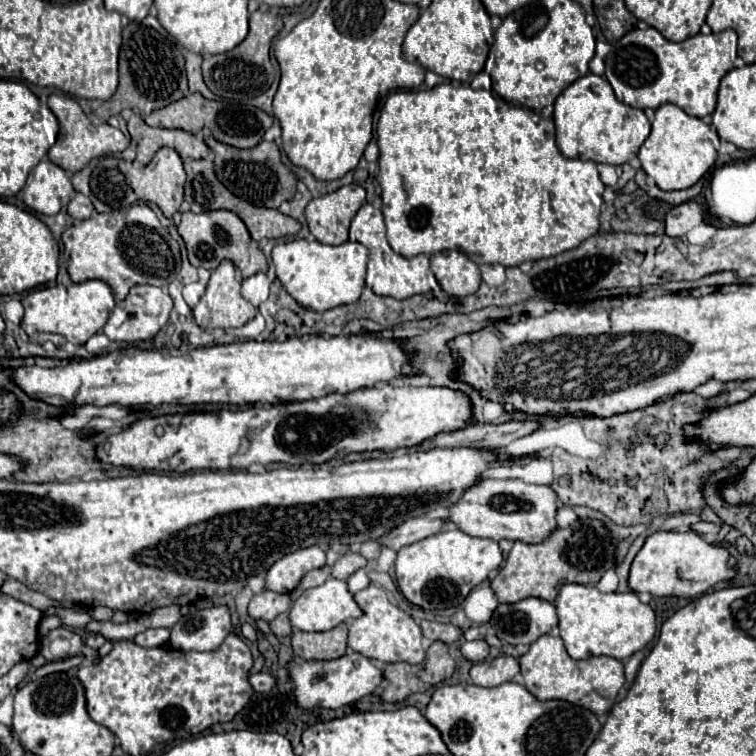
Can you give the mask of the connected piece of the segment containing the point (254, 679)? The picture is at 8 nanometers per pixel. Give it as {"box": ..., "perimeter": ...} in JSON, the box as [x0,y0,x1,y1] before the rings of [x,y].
{"box":[249,673,277,693],"perimeter":[[[253,673],[249,677],[249,683],[255,691],[261,691],[261,693],[269,693],[271,689],[277,687],[277,679],[273,675],[267,675],[267,673]]]}

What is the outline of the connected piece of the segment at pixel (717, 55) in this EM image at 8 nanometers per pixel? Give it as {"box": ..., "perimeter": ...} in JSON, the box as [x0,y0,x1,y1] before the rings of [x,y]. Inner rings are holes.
{"box":[605,27,745,117],"perimeter":[[[649,27],[645,31],[633,29],[627,35],[623,35],[619,41],[613,43],[609,55],[605,57],[605,79],[611,83],[615,95],[619,101],[635,107],[635,109],[657,109],[663,103],[679,105],[685,113],[693,117],[705,117],[715,111],[717,103],[717,89],[721,77],[734,68],[745,66],[745,62],[738,56],[738,35],[733,29],[703,35],[697,33],[695,37],[685,39],[683,43],[673,43],[665,39],[657,29]]]}

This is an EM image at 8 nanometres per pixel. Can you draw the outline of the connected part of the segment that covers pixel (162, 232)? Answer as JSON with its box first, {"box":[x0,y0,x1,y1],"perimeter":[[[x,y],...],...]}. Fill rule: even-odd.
{"box":[61,203,181,299],"perimeter":[[[137,203],[129,211],[95,213],[85,221],[77,221],[65,229],[61,241],[65,245],[63,255],[71,281],[81,283],[87,279],[101,279],[109,283],[115,299],[125,299],[129,289],[135,285],[169,285],[181,269],[179,243],[145,203]]]}

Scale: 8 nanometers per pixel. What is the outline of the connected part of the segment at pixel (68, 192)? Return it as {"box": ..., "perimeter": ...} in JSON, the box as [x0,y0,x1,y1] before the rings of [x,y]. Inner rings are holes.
{"box":[23,161,75,215],"perimeter":[[[41,161],[27,177],[23,187],[25,205],[41,215],[55,215],[67,207],[75,193],[65,169],[51,161]]]}

